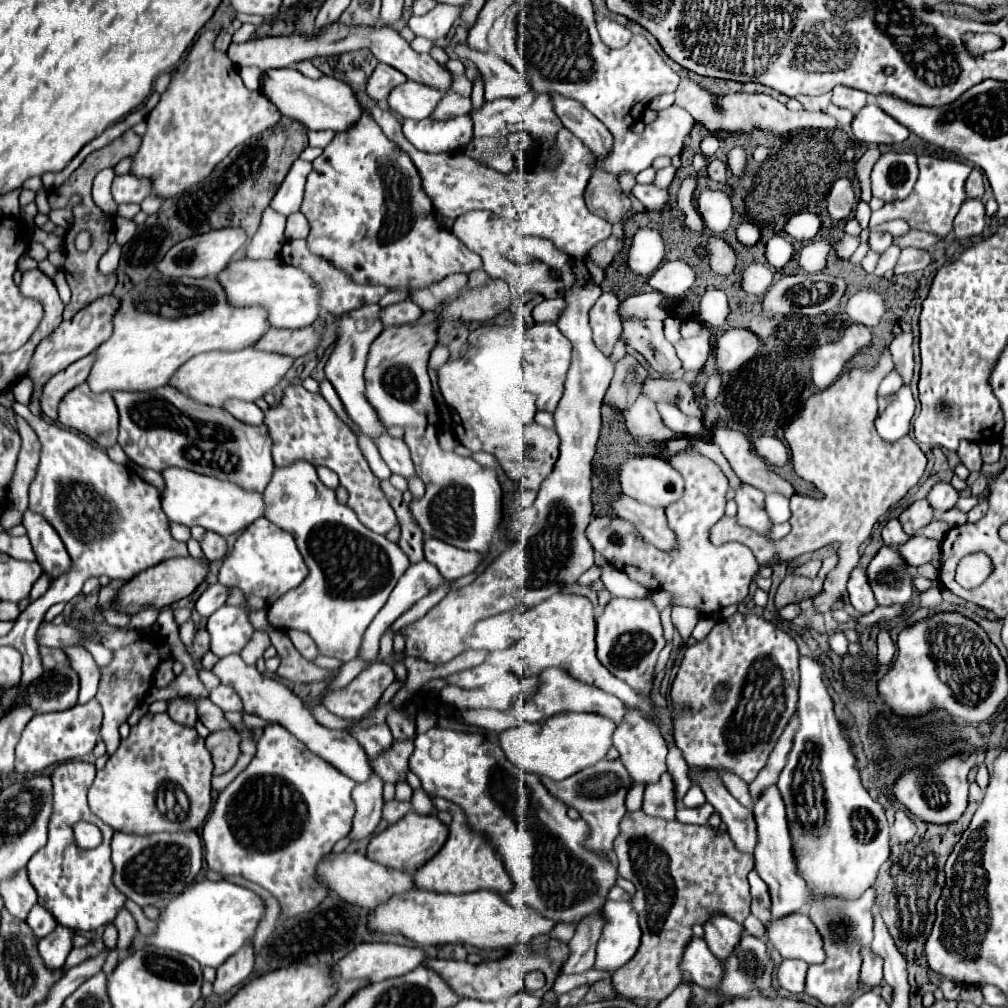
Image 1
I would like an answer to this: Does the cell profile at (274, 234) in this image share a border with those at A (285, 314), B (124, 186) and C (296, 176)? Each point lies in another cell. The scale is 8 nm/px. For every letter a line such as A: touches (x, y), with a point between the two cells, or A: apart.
A: touches (259, 259)
B: apart
C: touches (278, 210)

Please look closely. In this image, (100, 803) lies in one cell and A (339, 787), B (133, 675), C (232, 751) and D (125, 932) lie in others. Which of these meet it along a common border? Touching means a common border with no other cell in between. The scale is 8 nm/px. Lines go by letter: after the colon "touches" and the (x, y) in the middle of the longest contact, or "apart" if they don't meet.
A: touches (209, 813)
B: touches (117, 747)
C: touches (210, 756)
D: apart

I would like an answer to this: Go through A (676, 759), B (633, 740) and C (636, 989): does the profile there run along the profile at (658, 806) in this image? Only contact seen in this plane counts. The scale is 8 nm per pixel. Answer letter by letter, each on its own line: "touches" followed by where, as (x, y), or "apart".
A: touches (674, 785)
B: touches (657, 781)
C: touches (657, 816)

